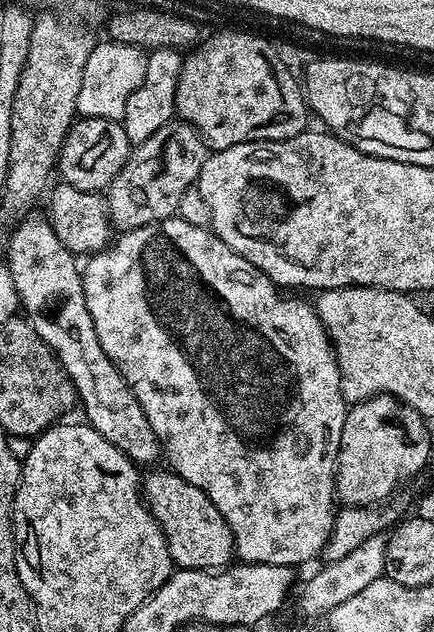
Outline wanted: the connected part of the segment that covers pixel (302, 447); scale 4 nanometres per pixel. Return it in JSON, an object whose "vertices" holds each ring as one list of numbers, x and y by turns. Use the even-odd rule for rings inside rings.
{"vertices":[[173,216,144,227,125,230,119,237,99,254,91,255,85,261,88,263,83,263,86,308,90,308,94,332,98,332,98,340,106,356,110,356,118,372,122,372,130,384,134,396,138,396,138,404,142,404,142,412,146,412,146,420,150,420,154,436,158,436,166,462,168,458,167,465,171,473,182,476,182,480,194,484,194,488,202,488,202,492,210,496,214,508,218,508,226,524,230,524,236,545,234,554,241,563,299,568,311,558,319,559,324,553,324,545,332,531,338,509,336,457,340,451,346,403,340,387,336,351,332,348,328,331,316,314,315,305,311,301,303,302,300,298,287,298,284,295,287,293,278,292,276,283,269,280,261,270,254,268,250,260,238,256,238,252,231,250,208,226,190,224,179,216]]}

